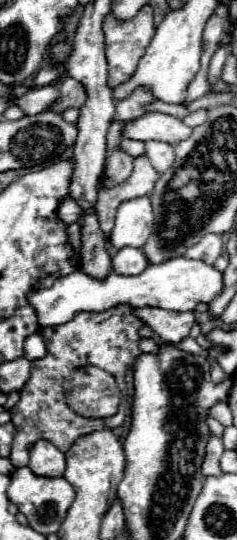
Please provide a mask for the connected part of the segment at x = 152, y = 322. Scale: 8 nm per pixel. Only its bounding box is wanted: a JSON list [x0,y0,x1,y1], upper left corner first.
[134,306,194,344]

